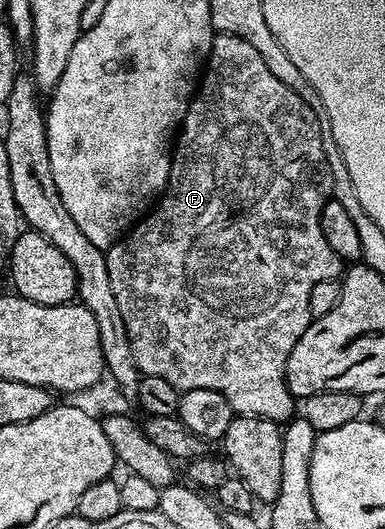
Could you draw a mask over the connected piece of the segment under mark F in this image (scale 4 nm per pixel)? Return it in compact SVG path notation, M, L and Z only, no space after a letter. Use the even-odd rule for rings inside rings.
M216 33L213 36L198 88L188 102L184 120L174 138L168 185L151 212L106 250L110 287L114 290L114 299L118 303L122 320L126 322L130 347L134 347L134 363L138 363L143 376L166 379L166 383L174 383L174 387L181 391L218 391L226 395L226 403L230 403L233 414L242 417L261 417L277 423L292 420L298 409L298 401L288 389L284 372L298 339L306 331L309 321L313 320L310 291L314 288L314 283L337 280L342 273L340 257L334 255L330 243L326 243L326 235L322 235L322 207L333 196L332 168L328 162L329 150L324 150L326 133L321 118L318 113L316 118L316 113L313 106L306 104L294 90L282 83L282 79L278 79L278 75L274 75L274 71L270 71L270 67L266 67L266 59L262 59L262 55L258 55L258 51L254 51L246 39L229 33Z

